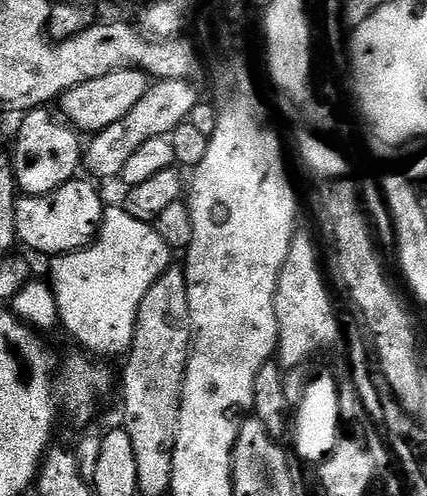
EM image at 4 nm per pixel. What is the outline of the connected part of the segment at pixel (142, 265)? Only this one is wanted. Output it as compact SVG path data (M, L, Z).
M121 206L108 207L103 213L99 235L88 248L70 252L67 256L56 256L50 261L49 283L57 302L61 328L84 348L80 348L84 353L92 357L122 357L131 347L137 310L141 310L141 298L145 298L145 294L149 294L149 286L153 286L153 282L157 282L157 278L161 278L161 274L172 267L171 259L171 247L161 239L161 234L157 234L154 223L133 218Z

